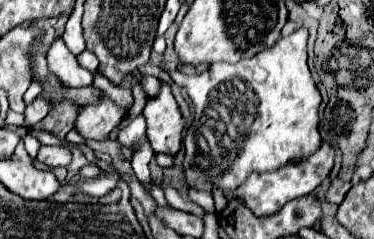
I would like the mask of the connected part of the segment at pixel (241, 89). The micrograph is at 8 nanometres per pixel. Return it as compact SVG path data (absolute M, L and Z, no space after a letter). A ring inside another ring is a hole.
M300 28L286 38L280 38L274 46L258 52L258 56L250 60L242 60L236 64L216 62L198 76L186 76L178 70L167 71L176 84L188 88L188 94L194 102L194 124L188 128L184 138L186 186L206 192L210 192L212 186L218 186L220 192L232 192L248 178L250 172L270 172L318 150L318 108L322 96L306 64L306 40L308 28Z

